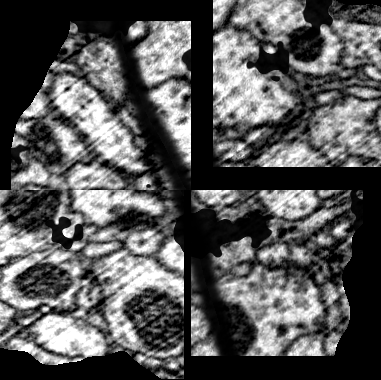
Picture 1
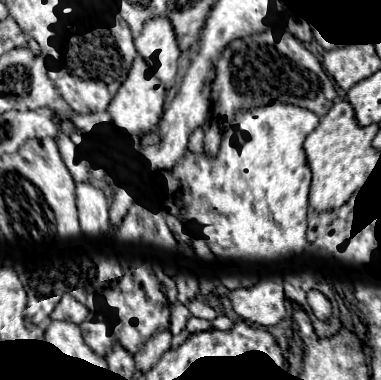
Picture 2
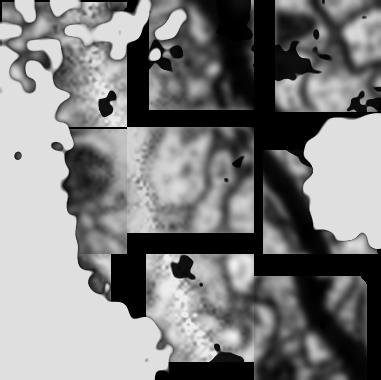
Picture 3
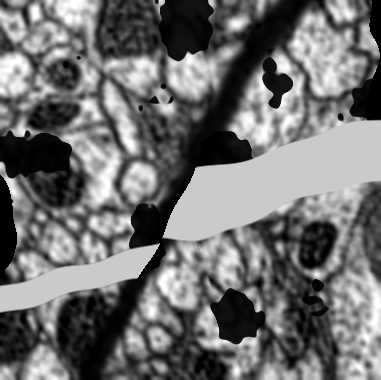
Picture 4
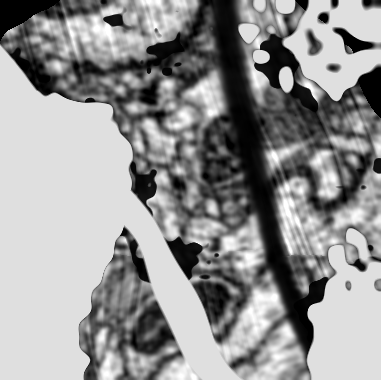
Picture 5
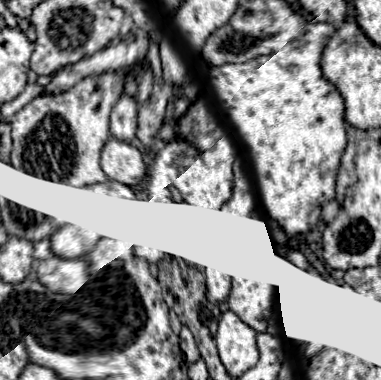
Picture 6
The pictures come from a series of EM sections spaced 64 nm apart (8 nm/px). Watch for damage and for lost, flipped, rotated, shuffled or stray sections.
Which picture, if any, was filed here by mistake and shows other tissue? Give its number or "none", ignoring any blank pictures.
5

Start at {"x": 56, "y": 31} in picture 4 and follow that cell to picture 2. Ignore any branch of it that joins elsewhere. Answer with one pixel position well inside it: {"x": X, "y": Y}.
{"x": 7, "y": 36}

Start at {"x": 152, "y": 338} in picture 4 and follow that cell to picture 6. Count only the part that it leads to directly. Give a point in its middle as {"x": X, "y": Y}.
{"x": 199, "y": 374}

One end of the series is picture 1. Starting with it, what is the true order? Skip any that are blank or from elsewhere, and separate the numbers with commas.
1, 6, 3, 2, 4

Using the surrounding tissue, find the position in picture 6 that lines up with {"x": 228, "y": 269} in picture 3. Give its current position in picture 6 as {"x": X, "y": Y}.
{"x": 223, "y": 339}

